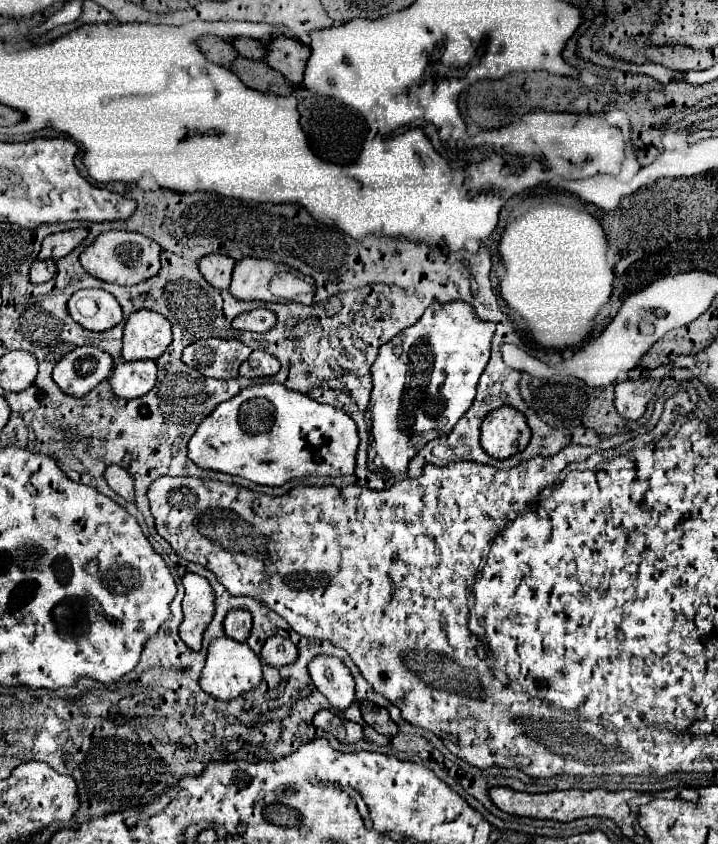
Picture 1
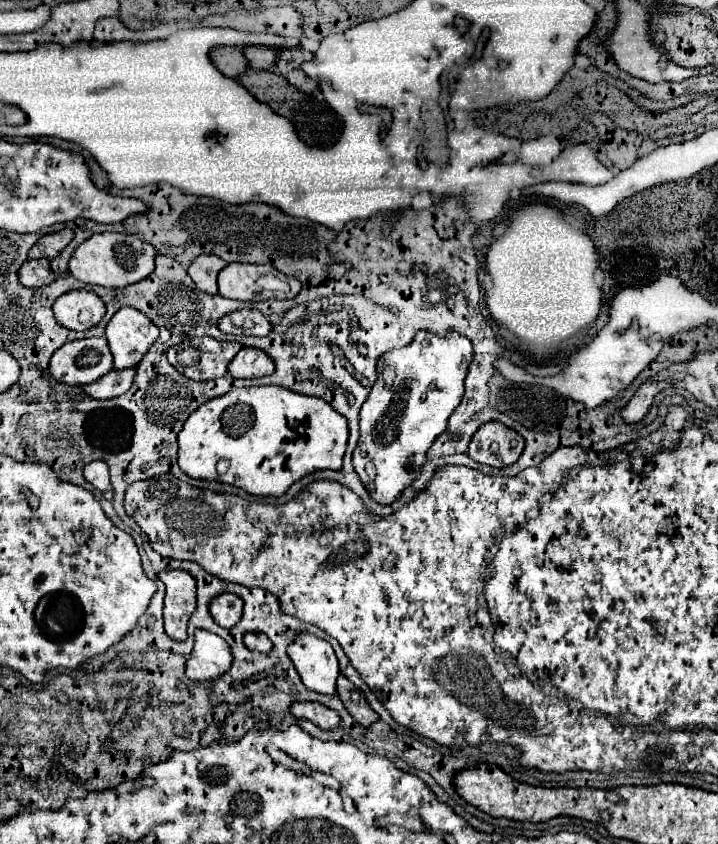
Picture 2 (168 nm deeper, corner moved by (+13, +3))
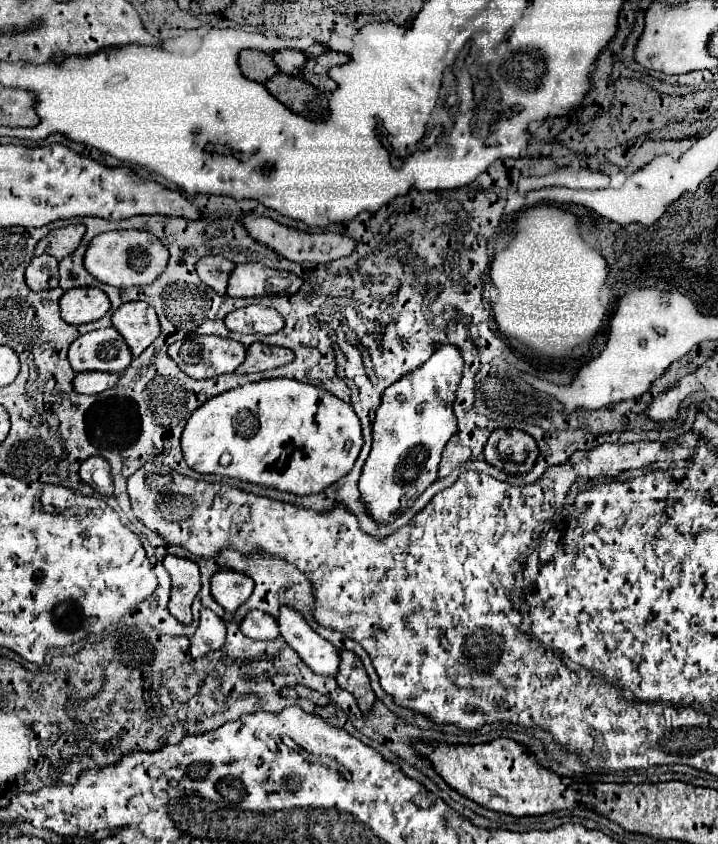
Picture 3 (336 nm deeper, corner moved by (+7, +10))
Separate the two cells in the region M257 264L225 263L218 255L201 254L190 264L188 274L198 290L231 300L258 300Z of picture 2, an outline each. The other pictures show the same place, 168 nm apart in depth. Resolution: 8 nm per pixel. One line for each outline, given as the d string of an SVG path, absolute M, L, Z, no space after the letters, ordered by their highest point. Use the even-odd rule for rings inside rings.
M201 254L190 264L188 274L198 290L209 295L218 295L217 279L227 263L218 255Z
M227 263L217 279L218 295L231 300L258 300L257 264Z

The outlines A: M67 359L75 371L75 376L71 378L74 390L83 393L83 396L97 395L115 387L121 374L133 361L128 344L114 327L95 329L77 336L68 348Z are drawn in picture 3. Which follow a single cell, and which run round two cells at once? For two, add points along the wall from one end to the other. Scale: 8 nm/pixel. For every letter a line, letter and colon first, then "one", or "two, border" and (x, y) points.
A: two, border (121, 373), (82, 371), (75, 374)

